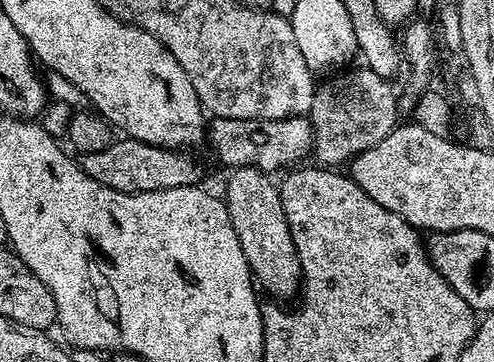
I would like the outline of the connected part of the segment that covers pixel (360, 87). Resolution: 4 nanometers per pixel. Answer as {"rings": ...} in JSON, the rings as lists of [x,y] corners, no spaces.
{"rings":[[[366,65],[354,66],[352,69],[342,70],[334,74],[325,84],[318,86],[313,92],[313,110],[311,112],[311,122],[316,128],[315,135],[315,159],[321,165],[333,165],[329,163],[348,164],[359,153],[379,145],[383,137],[387,137],[398,126],[399,110],[398,96],[389,88],[390,82]]]}

